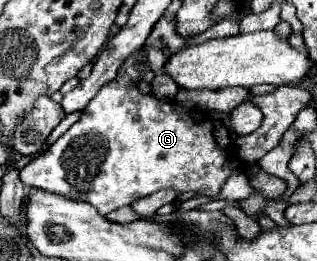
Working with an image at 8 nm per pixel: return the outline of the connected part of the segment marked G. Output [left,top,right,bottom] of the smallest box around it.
[20,51,264,215]

